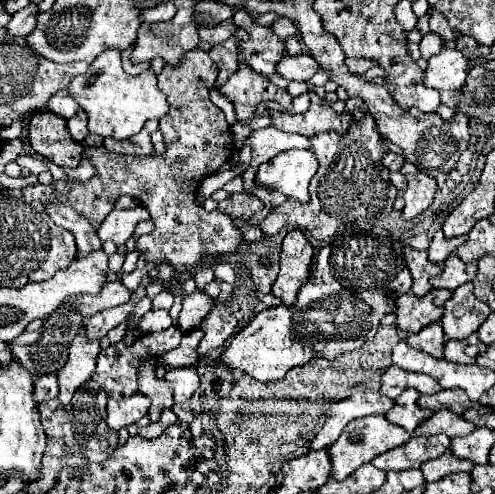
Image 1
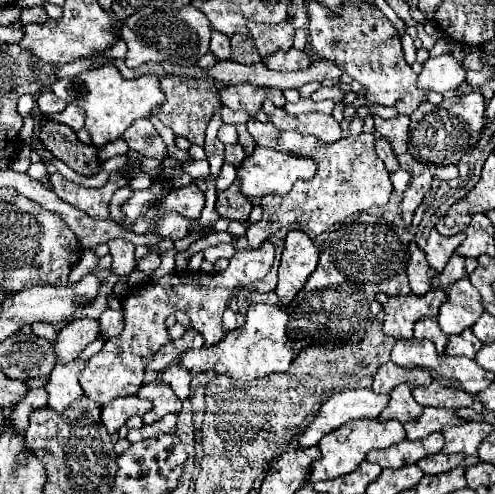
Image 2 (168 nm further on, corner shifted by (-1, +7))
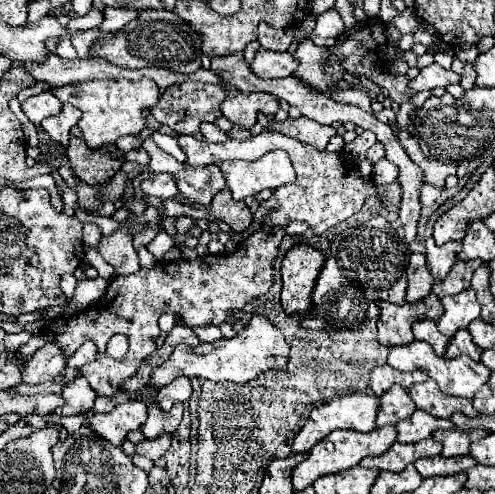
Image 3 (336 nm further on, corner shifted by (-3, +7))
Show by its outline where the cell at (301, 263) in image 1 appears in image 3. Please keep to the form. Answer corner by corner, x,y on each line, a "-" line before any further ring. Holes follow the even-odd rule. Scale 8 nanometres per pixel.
296,244
282,260
282,308
286,314
302,314
312,308
312,292
324,266
322,252
308,244

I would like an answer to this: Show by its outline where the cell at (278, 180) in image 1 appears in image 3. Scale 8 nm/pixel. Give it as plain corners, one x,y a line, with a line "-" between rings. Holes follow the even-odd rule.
284,150
264,154
254,162
222,162
218,164
234,200
244,200
266,188
280,188
294,182
294,168

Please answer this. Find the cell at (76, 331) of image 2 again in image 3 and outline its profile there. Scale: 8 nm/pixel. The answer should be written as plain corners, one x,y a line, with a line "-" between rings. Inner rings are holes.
46,344
34,352
34,356
24,364
22,382
24,384
44,384
52,382
66,368
66,358
62,350
54,344

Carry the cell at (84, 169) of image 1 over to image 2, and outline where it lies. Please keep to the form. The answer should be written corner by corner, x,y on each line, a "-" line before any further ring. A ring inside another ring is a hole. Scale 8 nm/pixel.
116,140
116,142
108,142
104,146
98,148
98,160
104,162
108,158
114,158
114,156
120,156
120,154
126,154
128,152
128,146
122,144
122,140

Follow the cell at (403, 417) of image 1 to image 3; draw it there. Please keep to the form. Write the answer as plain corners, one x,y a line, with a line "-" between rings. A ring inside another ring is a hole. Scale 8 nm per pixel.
392,386
386,390
386,394
380,398
380,408
378,408
378,416
376,416
376,424
378,426
386,426
386,424
396,424
398,420
404,420
406,416
410,416
416,410
414,402
410,400
408,392
402,386

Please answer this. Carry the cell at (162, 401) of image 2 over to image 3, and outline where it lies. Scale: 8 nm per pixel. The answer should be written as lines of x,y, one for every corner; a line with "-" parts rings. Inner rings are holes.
154,402
148,404
148,418
142,424
142,434
148,440
156,440
160,434
174,434
180,426
182,420
182,412
180,408
174,408
172,412
158,412
158,408
154,408

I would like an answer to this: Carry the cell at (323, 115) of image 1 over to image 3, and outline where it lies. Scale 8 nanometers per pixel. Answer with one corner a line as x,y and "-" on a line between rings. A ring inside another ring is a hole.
300,116
296,120
288,118
284,122
276,122
272,120
270,126
268,126
270,132
280,132
284,136
290,136
290,138
296,138
304,144
310,144
314,146
316,150
324,150
328,146
328,140
336,134
336,130
332,126
324,126
324,124
318,124
306,116

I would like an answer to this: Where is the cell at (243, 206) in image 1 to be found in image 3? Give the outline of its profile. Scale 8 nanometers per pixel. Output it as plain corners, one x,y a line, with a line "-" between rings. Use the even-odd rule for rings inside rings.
222,190
214,196
210,204
210,216
228,224
234,232
244,232
252,224
252,214
244,202
236,202
228,190

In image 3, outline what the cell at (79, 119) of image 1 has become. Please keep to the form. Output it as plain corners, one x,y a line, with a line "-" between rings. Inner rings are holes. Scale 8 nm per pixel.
64,104
58,114
42,120
40,126
50,134
52,140
56,140
60,146
66,148
68,146
68,136
70,136
68,132
70,132
72,126
76,126
80,116
82,114
78,112
78,108
74,108
72,104

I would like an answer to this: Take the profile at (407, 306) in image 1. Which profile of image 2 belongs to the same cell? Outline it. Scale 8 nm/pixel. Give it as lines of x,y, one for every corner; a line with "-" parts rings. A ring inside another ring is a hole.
432,288
424,296
380,296
382,308
386,312
384,334
392,338
412,338
414,324
424,316
438,316
438,308
444,302
446,292

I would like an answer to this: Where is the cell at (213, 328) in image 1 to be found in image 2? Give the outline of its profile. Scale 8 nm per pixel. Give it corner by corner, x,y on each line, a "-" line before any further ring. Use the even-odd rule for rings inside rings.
264,242
258,250
236,252
230,258
230,266
222,274
176,270
168,276
158,278
156,282
146,282
140,288
130,288
130,292
122,300
126,320
124,332
118,338
108,338
104,348
88,360
79,378
84,394
98,404
108,404
114,398
136,394
142,386
144,370
152,360
152,356
164,344
172,342
164,320
176,310
182,310
190,316
192,328
202,334
206,346
218,344
226,336
226,330
222,326
222,314
228,306
234,288
252,286
254,282
262,280
266,272
272,268
272,262
274,262
274,246
270,242

